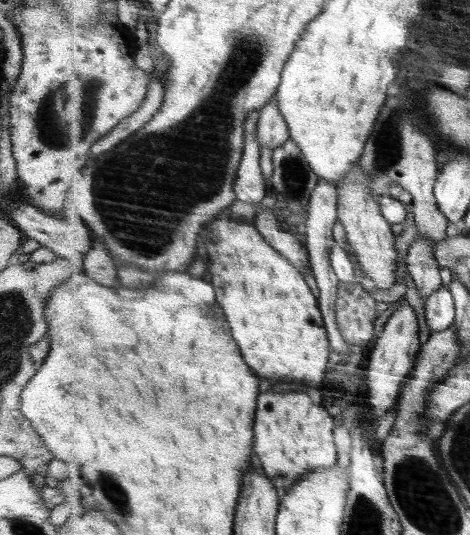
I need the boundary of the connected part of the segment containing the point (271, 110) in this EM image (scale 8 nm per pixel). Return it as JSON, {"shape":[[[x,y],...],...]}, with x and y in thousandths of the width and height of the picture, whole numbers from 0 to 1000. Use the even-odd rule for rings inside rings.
{"shape":[[[591,181],[577,187],[557,204],[557,228],[549,237],[549,262],[557,275],[589,279],[606,271],[619,258],[617,234],[596,206]]]}

